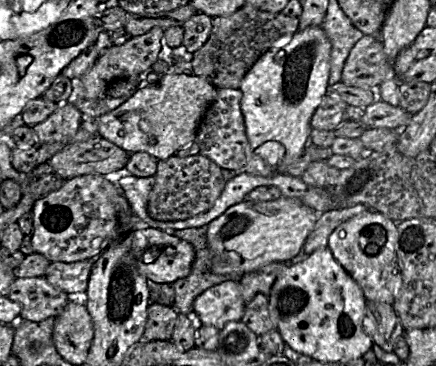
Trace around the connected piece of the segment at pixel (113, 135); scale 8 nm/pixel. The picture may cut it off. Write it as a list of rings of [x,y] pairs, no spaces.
[[[164,74],[155,82],[141,87],[116,109],[97,118],[98,134],[129,154],[143,151],[157,160],[174,155],[181,147],[195,141],[198,125],[208,106],[215,99],[217,88],[206,78],[194,74]]]

